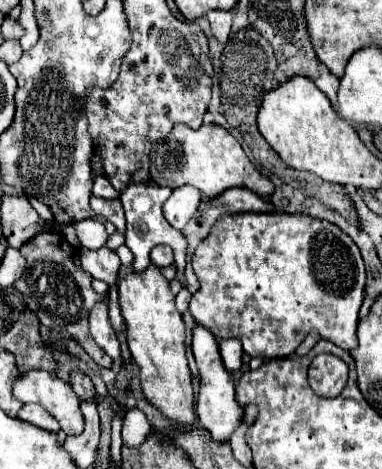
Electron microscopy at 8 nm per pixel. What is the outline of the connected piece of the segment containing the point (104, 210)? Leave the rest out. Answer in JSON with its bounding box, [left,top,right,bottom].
[90,198,126,234]

